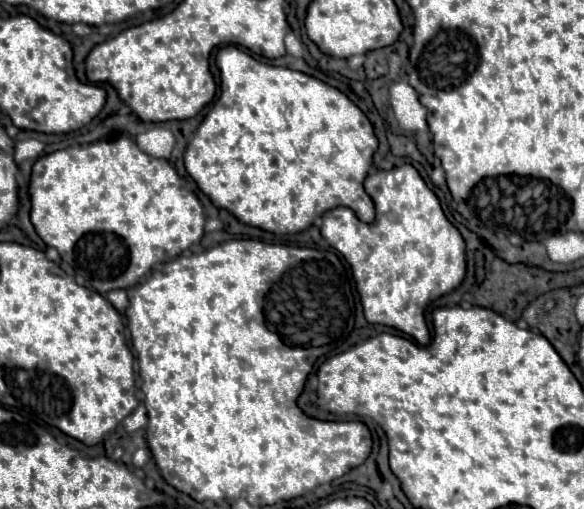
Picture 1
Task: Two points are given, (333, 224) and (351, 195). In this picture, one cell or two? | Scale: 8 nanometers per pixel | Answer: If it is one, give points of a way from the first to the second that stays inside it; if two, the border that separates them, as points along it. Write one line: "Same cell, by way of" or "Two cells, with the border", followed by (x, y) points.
Two cells, with the border (320, 220), (326, 211), (330, 211), (334, 207), (344, 206), (353, 209), (358, 219), (367, 223)

